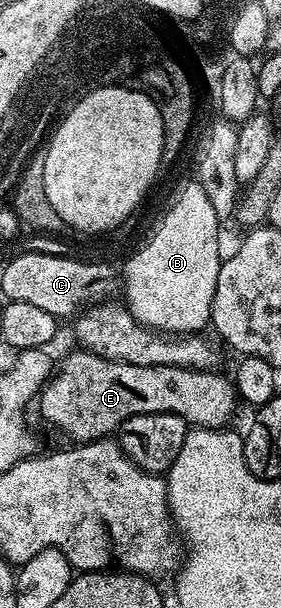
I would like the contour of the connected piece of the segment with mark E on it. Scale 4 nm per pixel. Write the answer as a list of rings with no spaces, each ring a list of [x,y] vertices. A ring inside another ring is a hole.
[[[76,349],[69,356],[66,357],[62,363],[56,364],[55,370],[52,375],[49,376],[48,383],[45,384],[41,389],[39,396],[39,404],[41,403],[41,415],[50,423],[53,427],[58,427],[65,435],[70,435],[70,440],[76,441],[77,443],[91,443],[95,439],[103,439],[112,436],[116,432],[117,428],[123,425],[123,421],[130,419],[132,415],[178,415],[183,417],[186,423],[193,427],[220,427],[224,428],[225,423],[233,415],[233,410],[239,407],[239,396],[237,388],[230,376],[217,375],[216,370],[211,371],[196,371],[195,369],[183,369],[182,367],[144,367],[143,365],[131,365],[130,363],[120,363],[119,361],[111,361],[110,359],[104,359],[99,357],[95,353],[84,349]]]

